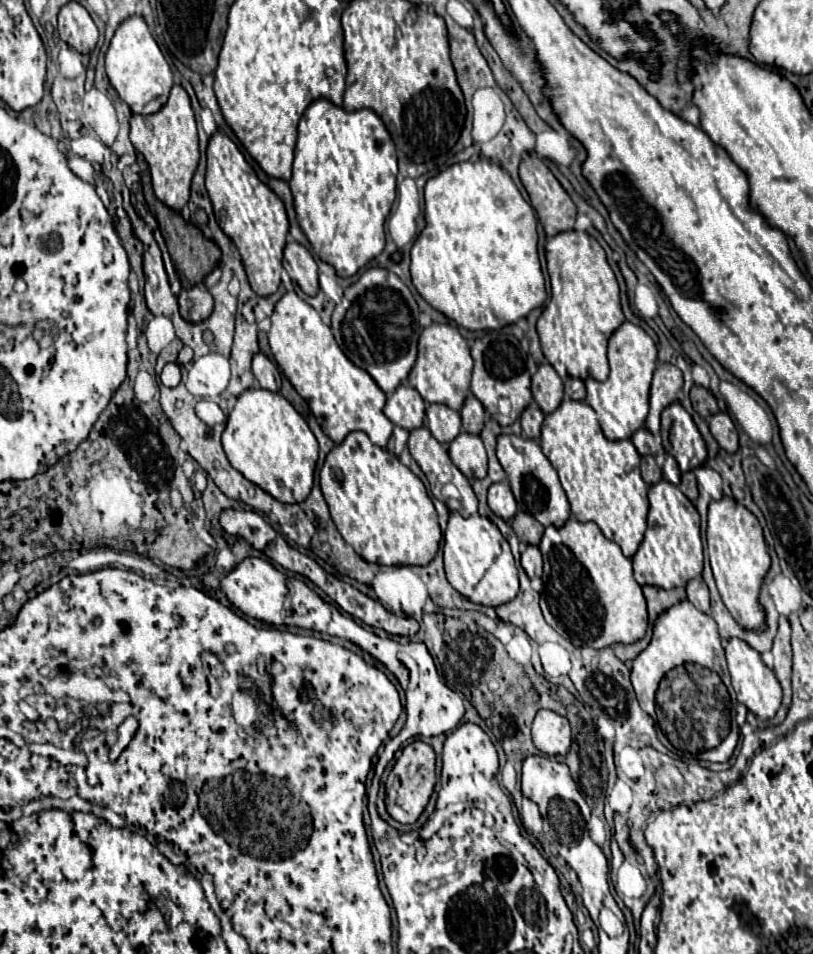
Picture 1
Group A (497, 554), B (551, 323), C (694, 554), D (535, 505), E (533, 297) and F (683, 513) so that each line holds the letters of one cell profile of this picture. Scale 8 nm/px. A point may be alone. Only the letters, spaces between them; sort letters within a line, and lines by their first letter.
A
B
C F
D
E

